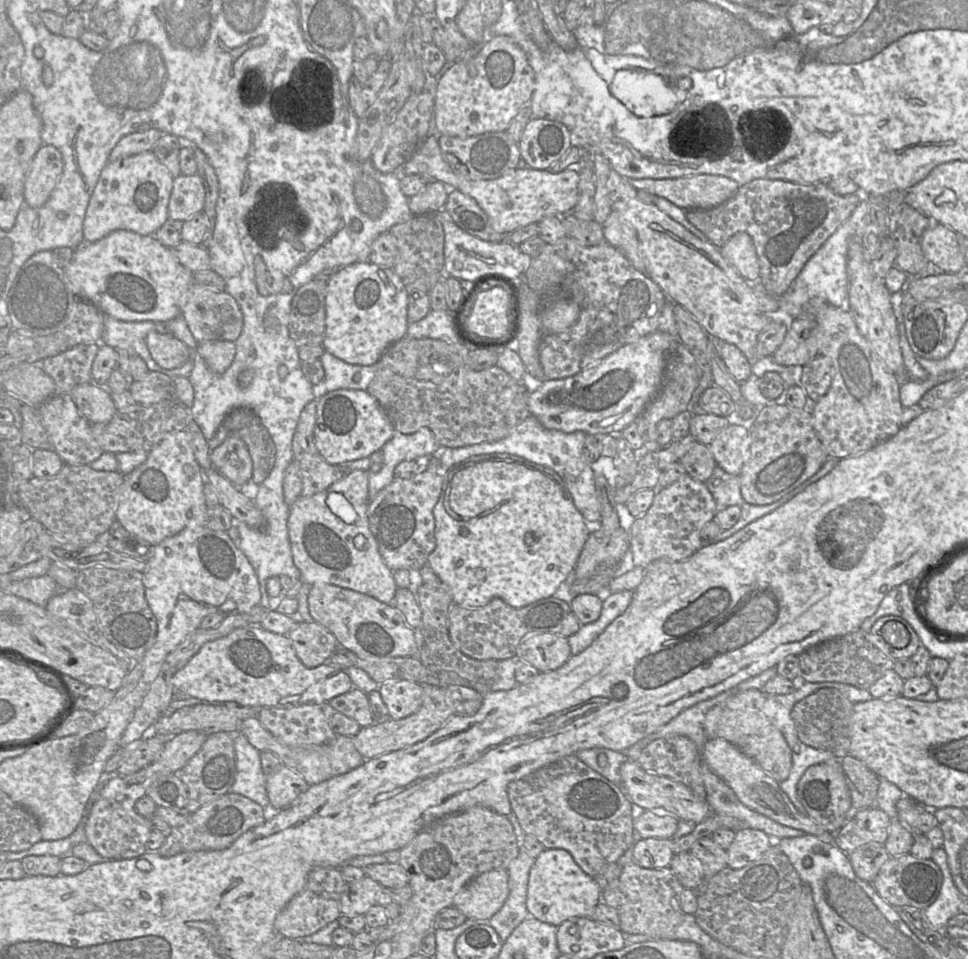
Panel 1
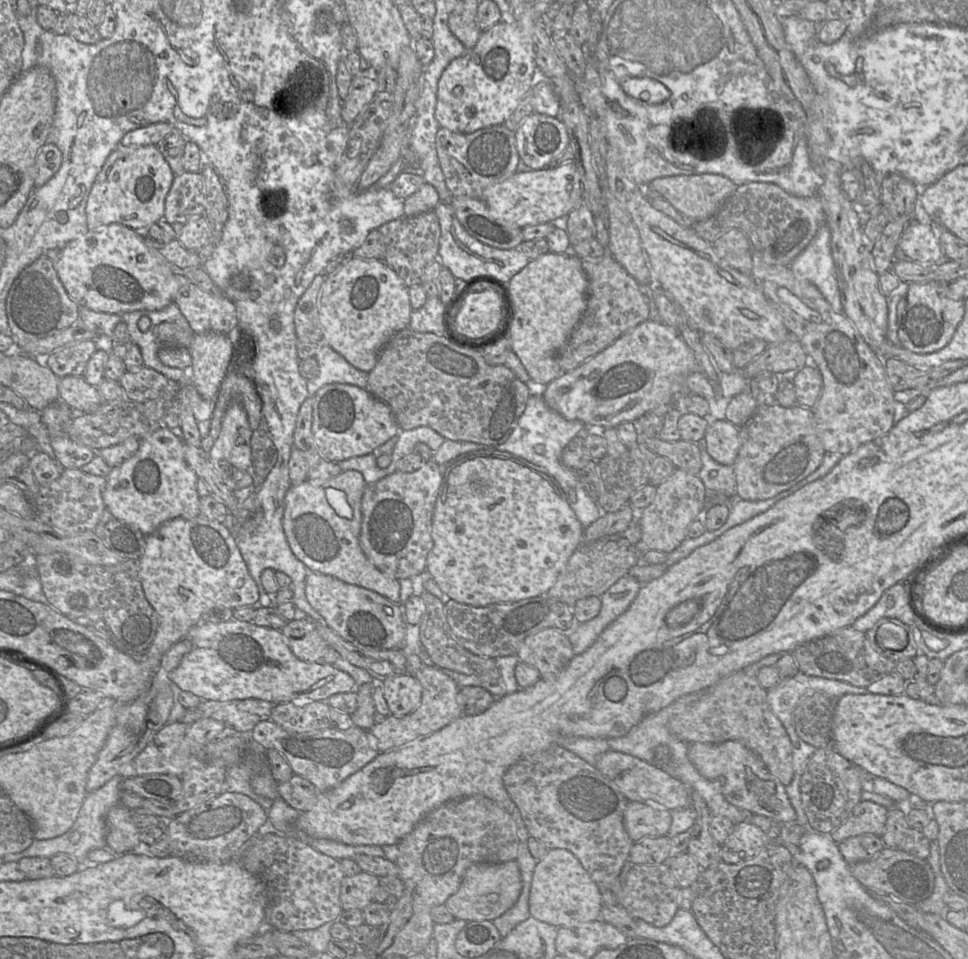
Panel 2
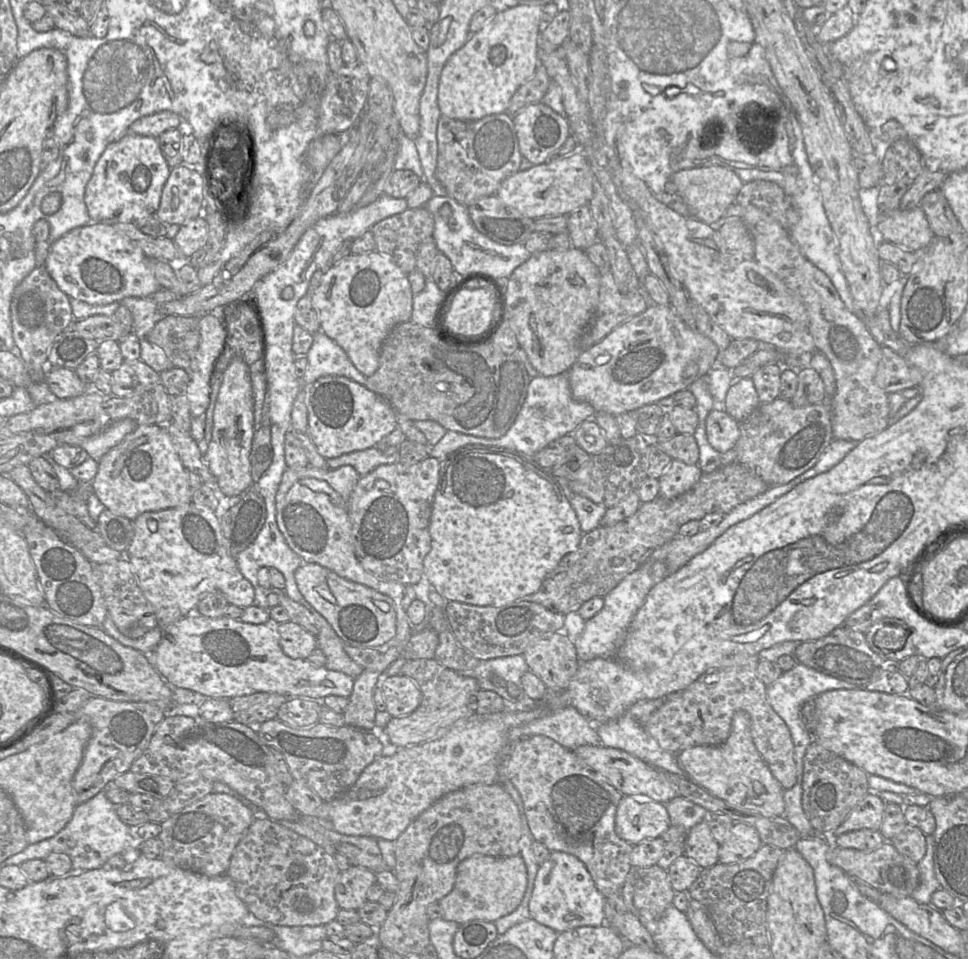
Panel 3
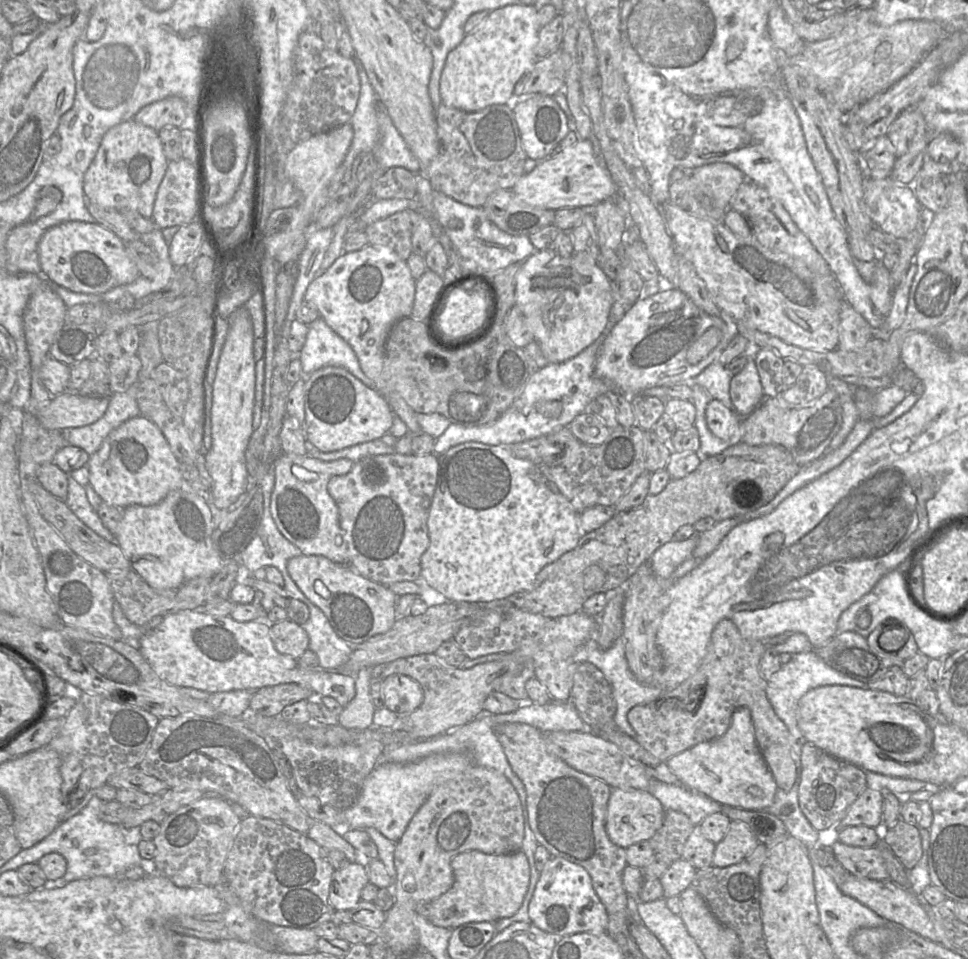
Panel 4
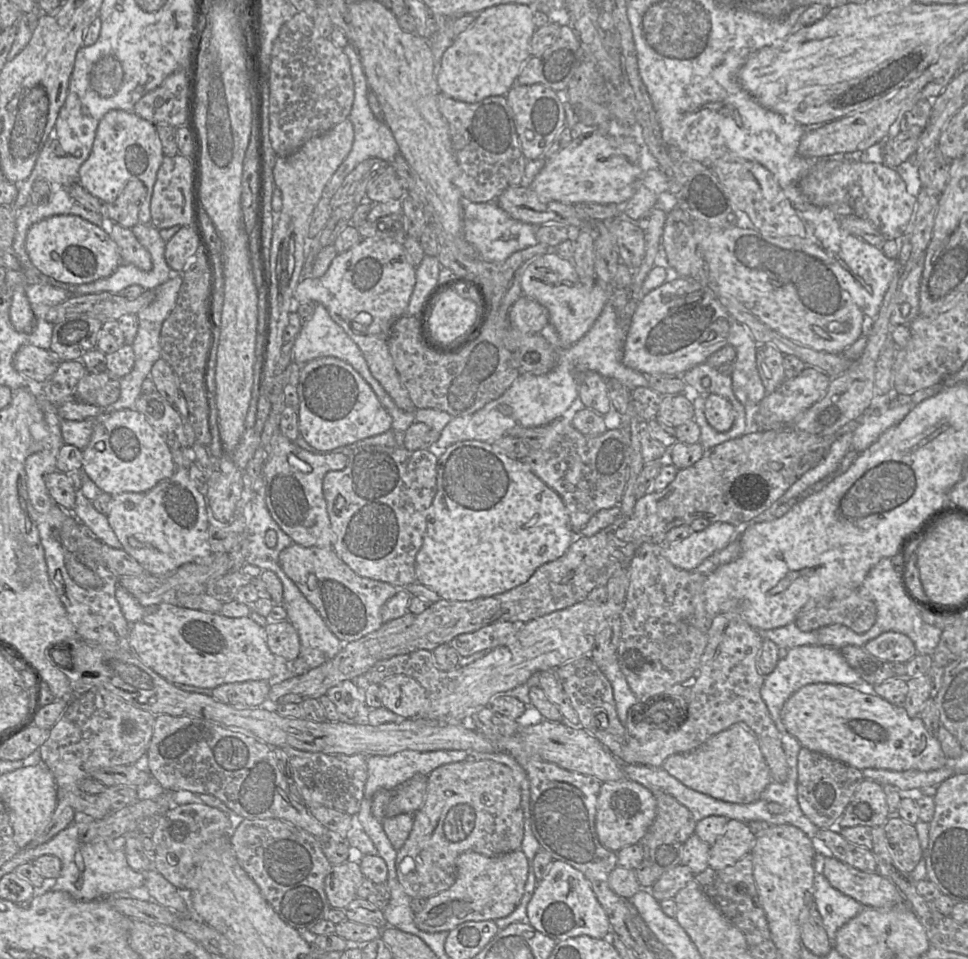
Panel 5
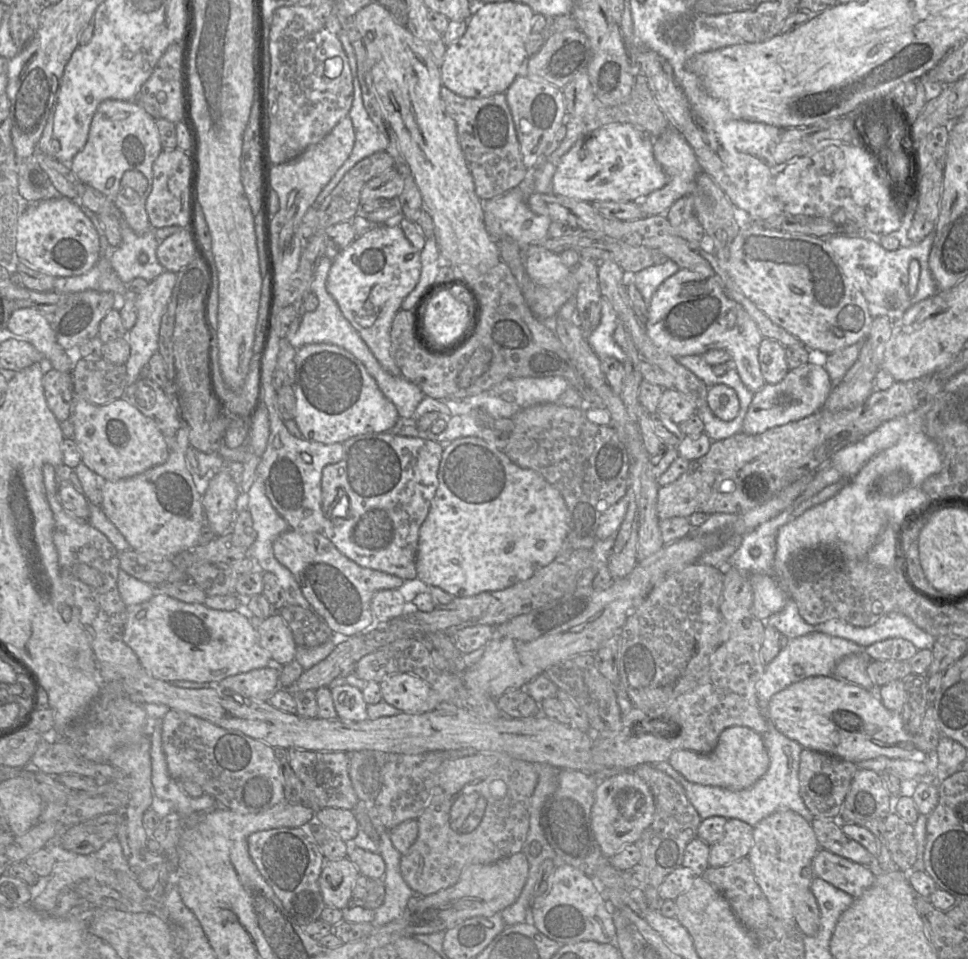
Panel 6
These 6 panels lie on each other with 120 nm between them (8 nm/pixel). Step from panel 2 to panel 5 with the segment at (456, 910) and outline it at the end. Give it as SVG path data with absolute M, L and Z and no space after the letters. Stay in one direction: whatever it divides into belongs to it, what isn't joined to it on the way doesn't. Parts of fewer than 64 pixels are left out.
M519 849L495 857L464 852L456 861L454 884L426 900L424 908L415 913L415 925L428 933L450 932L468 921L497 920L510 915L519 905L528 877L528 861Z

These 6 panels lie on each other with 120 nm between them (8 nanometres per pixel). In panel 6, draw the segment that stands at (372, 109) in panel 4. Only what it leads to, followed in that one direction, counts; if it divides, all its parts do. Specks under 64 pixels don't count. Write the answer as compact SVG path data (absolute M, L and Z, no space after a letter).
M342 29L338 37L348 57L353 78L354 98L348 116L351 118L354 126L355 143L349 158L324 187L312 206L317 207L318 210L322 202L358 162L376 152L385 151L388 145L386 136L372 121L364 106L361 85L358 78L357 57L348 38L348 34Z

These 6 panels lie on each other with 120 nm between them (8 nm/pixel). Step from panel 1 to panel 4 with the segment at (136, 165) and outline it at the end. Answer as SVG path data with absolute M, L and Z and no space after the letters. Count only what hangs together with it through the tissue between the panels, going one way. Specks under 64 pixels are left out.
M128 120L110 128L84 174L83 191L88 202L118 211L136 210L152 218L158 187L168 165L158 132L153 128Z

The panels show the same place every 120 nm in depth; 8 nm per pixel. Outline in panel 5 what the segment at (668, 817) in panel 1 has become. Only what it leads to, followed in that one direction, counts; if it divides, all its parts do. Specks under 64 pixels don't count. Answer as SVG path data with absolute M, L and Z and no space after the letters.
M628 778L601 784L595 818L598 839L606 849L619 852L624 847L638 844L656 816L656 798L653 793Z

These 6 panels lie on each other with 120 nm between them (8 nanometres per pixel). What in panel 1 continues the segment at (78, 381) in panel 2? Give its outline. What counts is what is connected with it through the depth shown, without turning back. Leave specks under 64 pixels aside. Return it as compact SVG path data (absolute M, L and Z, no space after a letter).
M94 382L77 385L69 394L91 424L107 423L117 412L111 392Z

